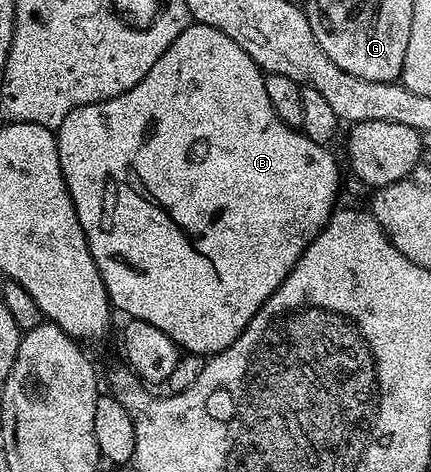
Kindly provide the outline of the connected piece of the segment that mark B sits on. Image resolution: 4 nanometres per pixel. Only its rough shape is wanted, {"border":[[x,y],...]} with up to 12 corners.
{"border":[[190,23],[71,111],[110,306],[202,359],[333,216],[341,169]]}

